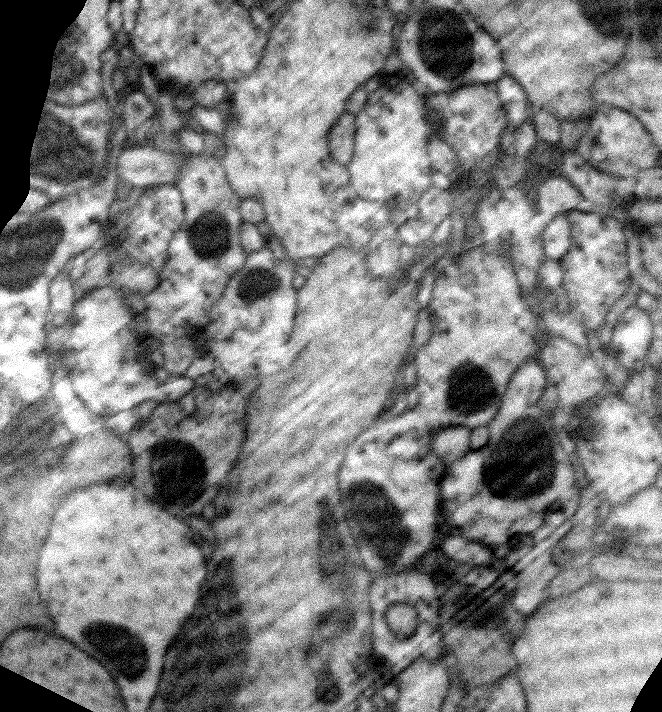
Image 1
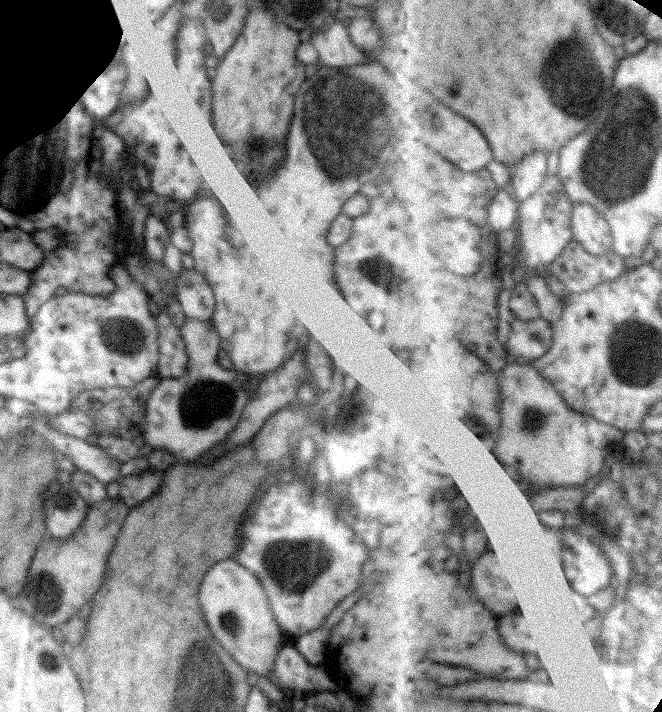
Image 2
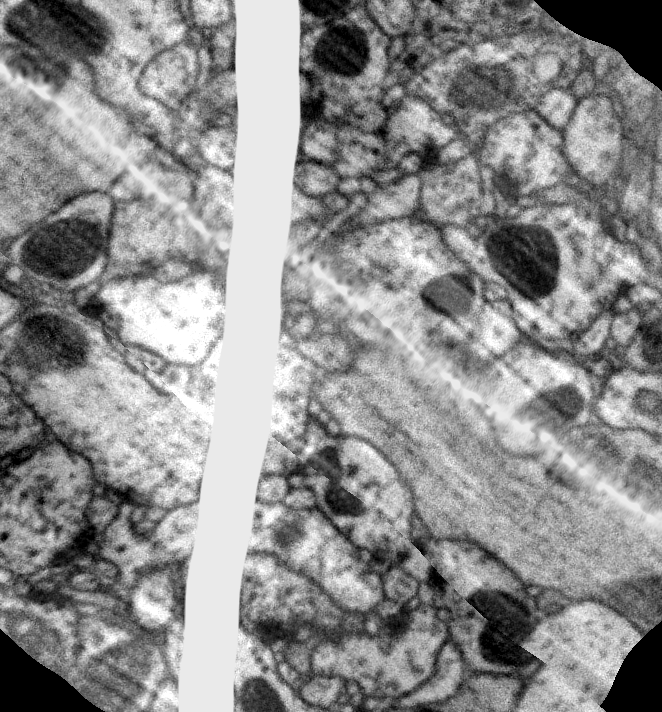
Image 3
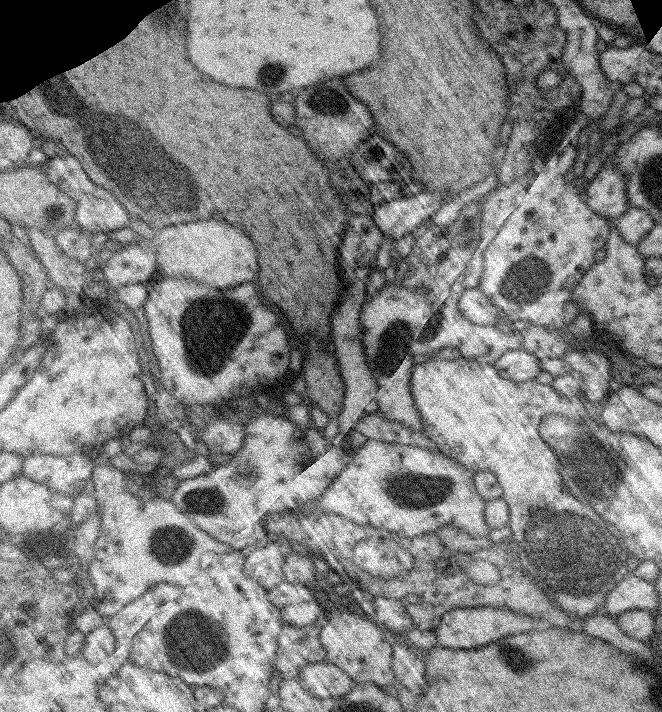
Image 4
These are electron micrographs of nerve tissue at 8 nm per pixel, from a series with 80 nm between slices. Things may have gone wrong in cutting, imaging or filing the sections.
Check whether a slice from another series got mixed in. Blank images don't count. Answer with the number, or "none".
none

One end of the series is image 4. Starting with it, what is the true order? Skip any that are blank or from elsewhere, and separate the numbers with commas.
4, 2, 3, 1

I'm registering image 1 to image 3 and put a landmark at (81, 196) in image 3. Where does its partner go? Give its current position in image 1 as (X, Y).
(497, 47)

